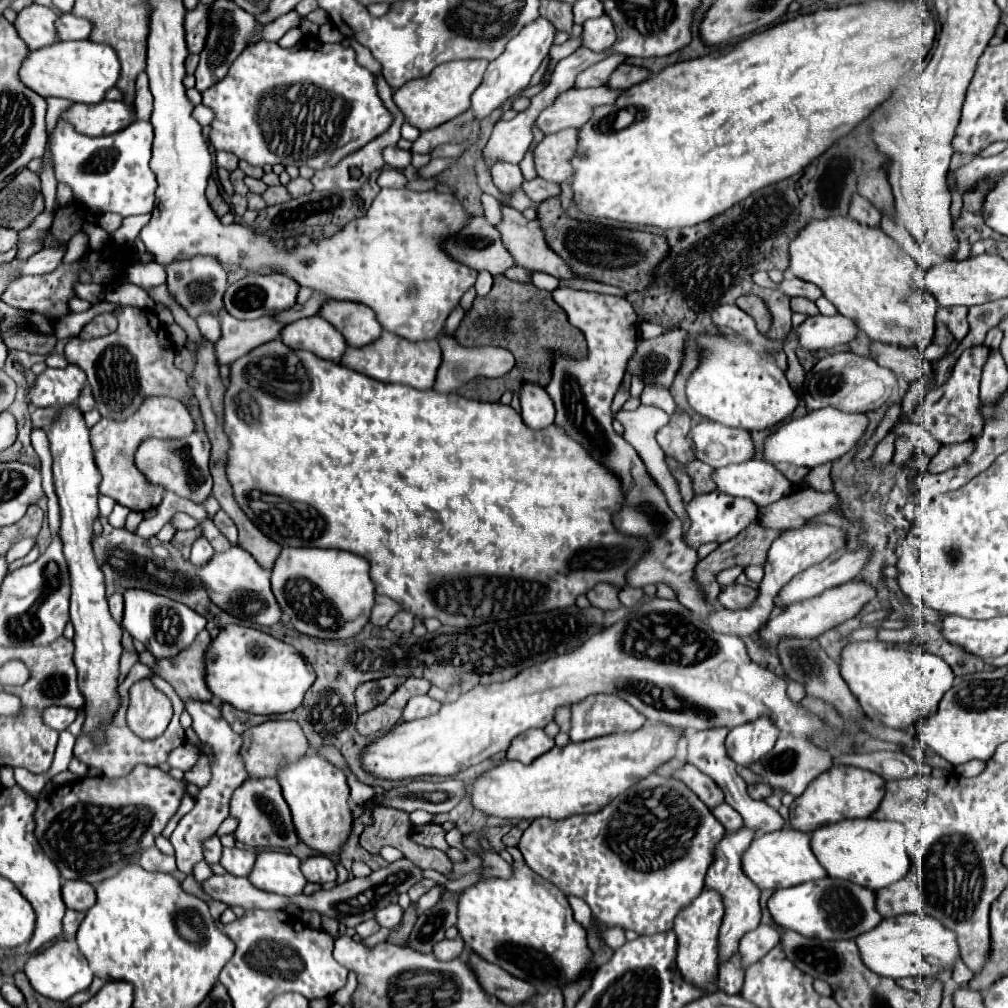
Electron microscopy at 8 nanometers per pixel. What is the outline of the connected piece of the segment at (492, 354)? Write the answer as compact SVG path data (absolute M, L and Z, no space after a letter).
M443 336L439 340L439 344L441 344L441 350L443 350L443 360L441 360L435 384L433 384L433 390L437 390L437 392L453 392L453 390L457 390L459 386L463 386L465 382L469 382L475 376L499 378L499 376L505 376L515 366L513 354L509 350L503 350L503 348L493 348L493 346L465 348L449 336Z

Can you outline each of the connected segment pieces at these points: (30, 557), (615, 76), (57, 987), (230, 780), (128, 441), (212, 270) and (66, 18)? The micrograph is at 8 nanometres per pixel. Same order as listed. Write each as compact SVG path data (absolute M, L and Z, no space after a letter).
M35 545L34 548L25 557L20 558L9 565L7 575L22 566L34 562L35 560L37 560L39 556L40 556L39 548L37 545Z
M621 64L621 66L611 74L607 86L627 90L627 88L631 88L631 86L643 82L647 76L649 76L649 70L645 70L645 68L631 66L631 64Z
M57 940L49 948L45 948L41 952L35 952L25 964L25 974L27 974L29 982L31 982L31 986L41 996L47 996L47 998L59 1000L59 1002L65 1002L73 994L77 994L81 990L87 990L91 980L93 980L93 972L89 968L87 960L79 952L77 944L71 942L71 940Z
M185 700L183 704L185 704L185 710L193 718L193 730L199 734L199 738L203 742L211 744L213 752L215 752L215 764L211 764L211 770L213 770L211 782L199 790L199 796L195 798L195 808L179 820L177 828L171 834L171 844L175 848L177 868L183 874L191 874L193 866L203 860L203 848L201 848L203 838L209 838L211 834L215 834L219 824L229 816L231 794L237 786L241 786L249 778L249 774L247 774L243 758L239 754L243 740L239 734L235 734L231 730L231 726L221 716L219 704L217 702L195 702L195 700Z
M147 398L141 408L135 412L133 418L127 418L123 422L115 422L109 418L101 418L91 428L91 446L95 464L101 472L99 492L105 496L111 496L117 504L127 506L129 510L147 512L151 508L157 508L163 498L163 488L157 484L147 482L147 478L137 470L135 466L135 452L137 446L147 438L161 438L161 440L177 440L185 438L195 430L193 418L187 412L187 408L175 400L175 398Z
M191 258L191 260L183 260L183 262L173 262L167 268L167 290L169 294L175 298L175 302L179 306L183 306L187 310L187 314L191 318L197 318L205 312L209 314L219 314L223 310L223 294L227 288L227 272L223 270L223 266L219 266L219 262L215 262L215 258Z
M61 14L55 20L55 30L59 40L85 40L91 34L91 22L73 14Z

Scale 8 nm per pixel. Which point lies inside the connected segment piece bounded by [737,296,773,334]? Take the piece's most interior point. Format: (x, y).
(754, 306)

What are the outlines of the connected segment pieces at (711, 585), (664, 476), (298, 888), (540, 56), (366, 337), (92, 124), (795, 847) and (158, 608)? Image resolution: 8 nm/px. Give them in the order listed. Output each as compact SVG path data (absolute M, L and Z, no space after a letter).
M753 522L751 526L747 526L747 530L743 530L739 536L727 540L725 544L721 544L715 552L711 552L707 558L699 560L697 564L697 578L699 582L703 584L705 588L705 594L711 602L717 602L717 596L719 596L719 584L715 580L717 572L729 568L729 566L741 566L741 568L747 568L747 566L763 566L767 562L767 550L771 546L773 540L777 540L779 536L783 534L783 530L771 530L771 528L765 528L761 526L759 522Z
M641 404L641 406L639 406L637 410L633 410L633 412L619 410L617 414L613 414L613 418L623 424L623 428L625 428L623 438L627 438L627 442L629 442L629 444L637 450L637 454L643 458L645 468L647 468L649 474L655 478L655 482L659 482L659 484L663 486L663 494L665 494L669 506L675 510L675 514L679 514L679 518L681 518L681 522L683 522L683 536L685 536L687 530L689 530L689 516L687 516L687 512L685 512L685 504L683 504L683 500L681 500L677 482L673 480L673 476L671 476L671 472L669 472L669 468L667 468L667 464L665 464L665 454L663 454L663 450L659 448L659 444L657 444L657 440L655 440L657 430L669 422L669 414L663 412L663 410L657 408L657 406L643 406L643 404Z
M265 850L257 854L257 862L249 874L249 880L259 890L291 898L301 894L307 884L299 864L299 858L293 854Z
M537 18L535 22L527 24L505 48L505 52L489 62L487 72L483 76L483 82L477 86L477 90L471 96L471 108L475 112L475 118L481 120L485 116L489 116L495 108L499 108L505 100L509 100L513 94L517 94L519 90L523 90L531 76L535 74L535 70L541 66L541 62L547 58L549 48L553 44L553 36L555 36L555 28L551 26L551 22L545 22L545 18Z
M325 298L319 308L319 316L335 326L349 346L367 346L375 342L375 338L379 338L379 334L383 332L375 318L375 312L359 302Z
M99 102L95 106L73 104L59 120L69 122L79 134L105 136L127 128L133 120L133 108L123 102Z
M785 826L783 830L753 838L749 848L741 856L741 868L745 876L759 886L759 890L789 888L789 886L797 886L797 884L827 876L827 872L823 870L823 866L817 862L817 858L809 848L809 834L793 830L789 826Z
M129 588L123 592L125 596L125 616L123 616L123 628L139 642L145 644L145 648L155 656L155 658L165 658L165 656L175 656L183 646L189 646L193 638L205 630L207 620L191 610L189 606L175 602L171 598L165 598L161 594L153 594L149 590L139 590L139 588Z

